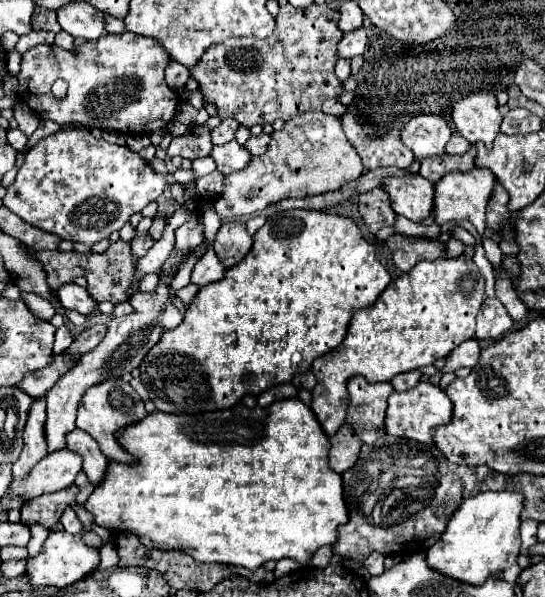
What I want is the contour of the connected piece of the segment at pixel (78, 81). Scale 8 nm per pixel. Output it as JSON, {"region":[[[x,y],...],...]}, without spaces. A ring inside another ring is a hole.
{"region":[[[125,31],[121,35],[101,35],[97,41],[85,41],[77,47],[75,53],[65,51],[57,45],[35,45],[21,57],[21,71],[17,75],[17,99],[25,101],[41,119],[55,121],[59,125],[65,123],[83,123],[87,127],[117,131],[117,133],[139,133],[149,135],[151,131],[165,129],[169,121],[175,119],[179,107],[179,95],[169,89],[165,83],[165,69],[171,63],[165,47],[155,39],[145,35],[133,35]],[[55,79],[65,79],[69,83],[69,91],[63,99],[53,97],[51,85]]]}

